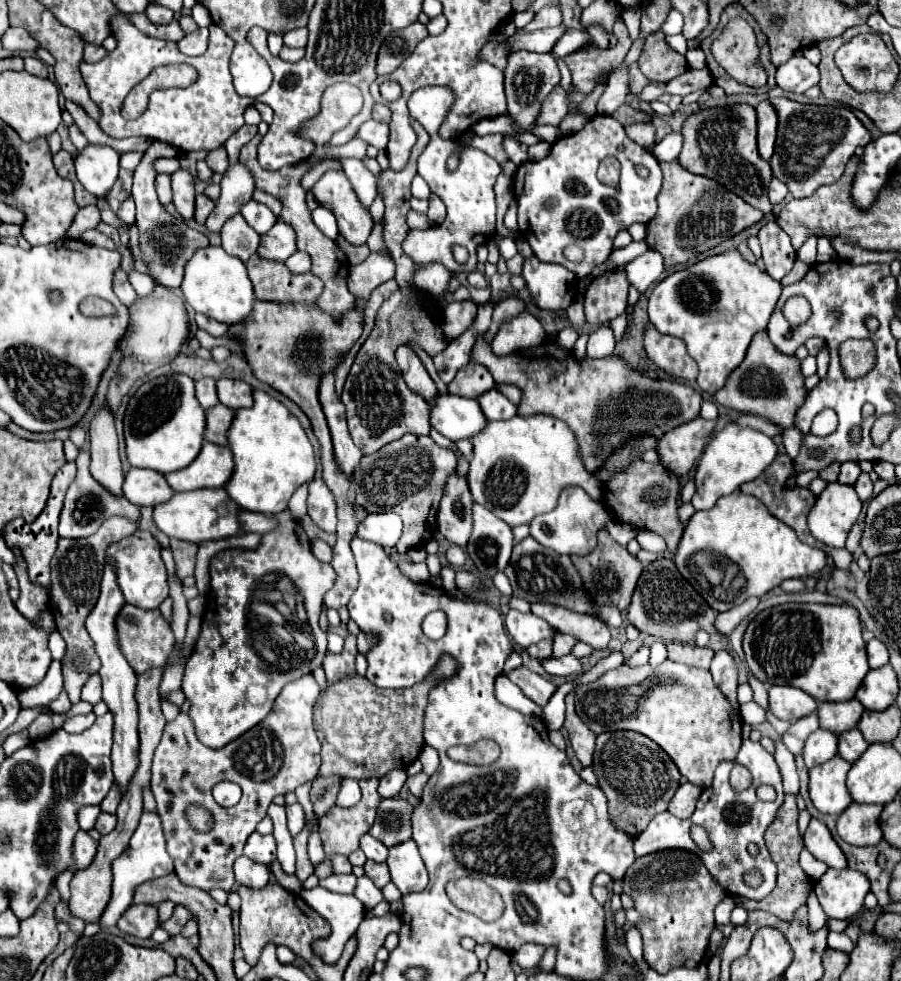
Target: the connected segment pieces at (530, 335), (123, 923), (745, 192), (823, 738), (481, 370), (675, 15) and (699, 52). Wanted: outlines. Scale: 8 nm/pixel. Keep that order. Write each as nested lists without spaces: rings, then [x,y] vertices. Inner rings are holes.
[[[523,311],[501,323],[499,331],[491,341],[491,349],[495,355],[509,355],[513,353],[513,349],[535,347],[541,345],[545,339],[547,333],[541,323],[533,315]]]
[[[131,905],[125,911],[125,917],[117,923],[117,927],[123,933],[129,933],[139,939],[151,937],[151,933],[157,929],[157,907],[153,905]]]
[[[735,105],[731,109],[705,109],[691,115],[683,125],[683,151],[679,153],[679,163],[695,173],[709,177],[729,191],[737,193],[749,205],[761,209],[765,215],[773,211],[767,197],[767,187],[771,181],[771,165],[761,161],[757,153],[757,115],[751,105]]]
[[[817,729],[805,741],[803,759],[805,759],[805,765],[811,769],[829,761],[835,753],[837,753],[837,735],[825,729]]]
[[[469,361],[463,369],[457,371],[455,379],[449,383],[449,393],[459,395],[459,397],[477,399],[479,395],[483,395],[485,391],[489,391],[493,387],[495,387],[495,381],[493,381],[489,369]]]
[[[672,10],[662,25],[661,31],[663,31],[666,36],[676,35],[682,32],[683,25],[684,19],[682,14],[676,10]]]
[[[689,49],[685,53],[685,57],[687,57],[687,63],[689,63],[691,69],[703,69],[705,67],[705,53],[703,53],[703,49]]]

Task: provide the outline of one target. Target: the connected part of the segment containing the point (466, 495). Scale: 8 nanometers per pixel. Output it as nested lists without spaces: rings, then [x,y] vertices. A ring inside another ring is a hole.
[[[453,473],[445,485],[445,493],[437,511],[437,529],[447,541],[461,547],[465,547],[471,537],[471,503],[473,499],[467,481]]]

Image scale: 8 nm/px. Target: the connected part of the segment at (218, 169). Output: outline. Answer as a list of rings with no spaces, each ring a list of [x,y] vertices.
[[[221,147],[221,149],[215,149],[215,151],[211,151],[209,155],[207,155],[207,165],[211,167],[211,171],[213,173],[225,173],[225,169],[229,167],[229,161],[227,161],[227,153],[225,153],[225,149]]]

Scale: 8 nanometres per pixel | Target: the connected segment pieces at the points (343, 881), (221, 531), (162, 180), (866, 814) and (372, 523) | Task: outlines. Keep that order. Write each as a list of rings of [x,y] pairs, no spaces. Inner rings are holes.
[[[353,873],[351,875],[331,875],[331,877],[319,881],[321,887],[325,887],[333,893],[353,893],[355,883],[357,883],[357,877]]]
[[[199,489],[199,491],[175,493],[171,501],[167,501],[167,505],[157,505],[153,509],[153,519],[157,527],[169,537],[191,543],[203,543],[203,541],[217,541],[239,535],[241,523],[237,519],[237,513],[239,505],[227,495],[225,489]]]
[[[157,175],[157,193],[159,193],[159,201],[163,205],[171,203],[171,175]]]
[[[851,803],[837,817],[839,837],[851,845],[877,845],[877,841],[883,839],[883,831],[879,827],[881,811],[883,805]]]
[[[371,513],[359,525],[357,537],[391,549],[401,537],[401,527],[401,517],[397,517],[397,513]]]

